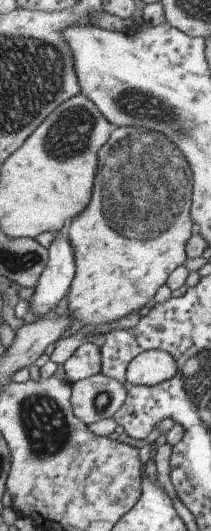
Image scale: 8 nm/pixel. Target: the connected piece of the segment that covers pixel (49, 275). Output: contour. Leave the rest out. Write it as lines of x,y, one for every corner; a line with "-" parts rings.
53,233
53,242
47,248
48,257
45,268
33,284
33,294
27,301
28,312
33,319
53,314
58,302
68,290
75,274
75,258
71,244
65,236

